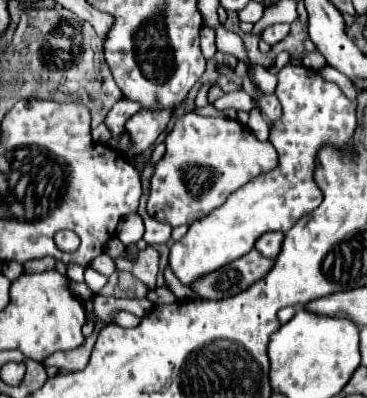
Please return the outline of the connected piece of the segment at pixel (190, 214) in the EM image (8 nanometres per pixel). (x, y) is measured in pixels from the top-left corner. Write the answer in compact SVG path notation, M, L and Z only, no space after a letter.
M194 112L176 120L176 126L166 136L166 152L156 162L148 184L148 216L168 222L170 226L190 226L222 202L246 182L272 170L278 164L278 153L270 142L260 142L230 118L204 118Z

